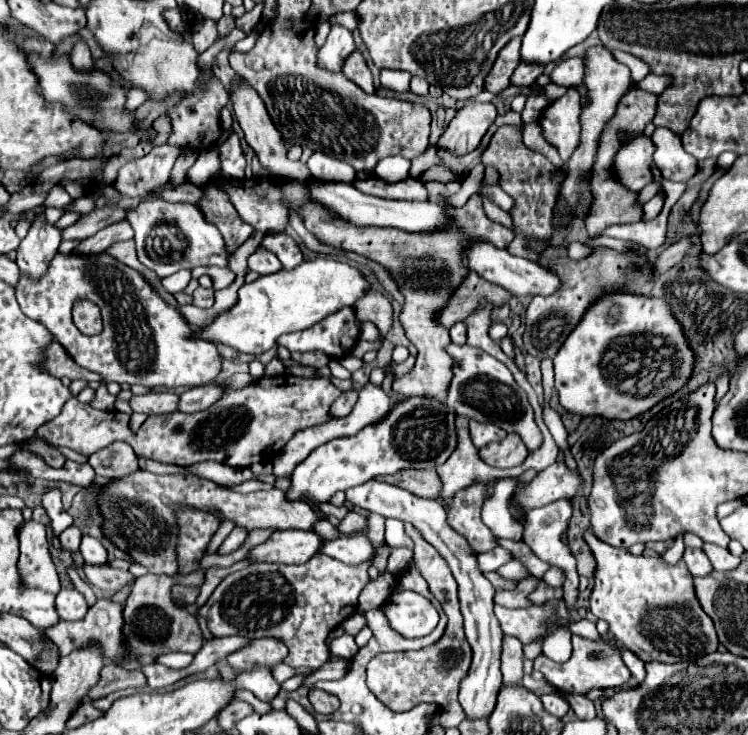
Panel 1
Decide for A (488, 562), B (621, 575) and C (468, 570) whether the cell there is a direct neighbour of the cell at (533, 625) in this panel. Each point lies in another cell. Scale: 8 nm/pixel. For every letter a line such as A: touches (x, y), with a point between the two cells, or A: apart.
A: apart
B: apart
C: touches (498, 621)

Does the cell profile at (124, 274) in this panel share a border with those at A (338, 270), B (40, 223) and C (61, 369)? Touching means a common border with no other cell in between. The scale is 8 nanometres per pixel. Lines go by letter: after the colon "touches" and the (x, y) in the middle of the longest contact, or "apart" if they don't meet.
A: touches (202, 339)
B: touches (44, 272)
C: touches (76, 362)

